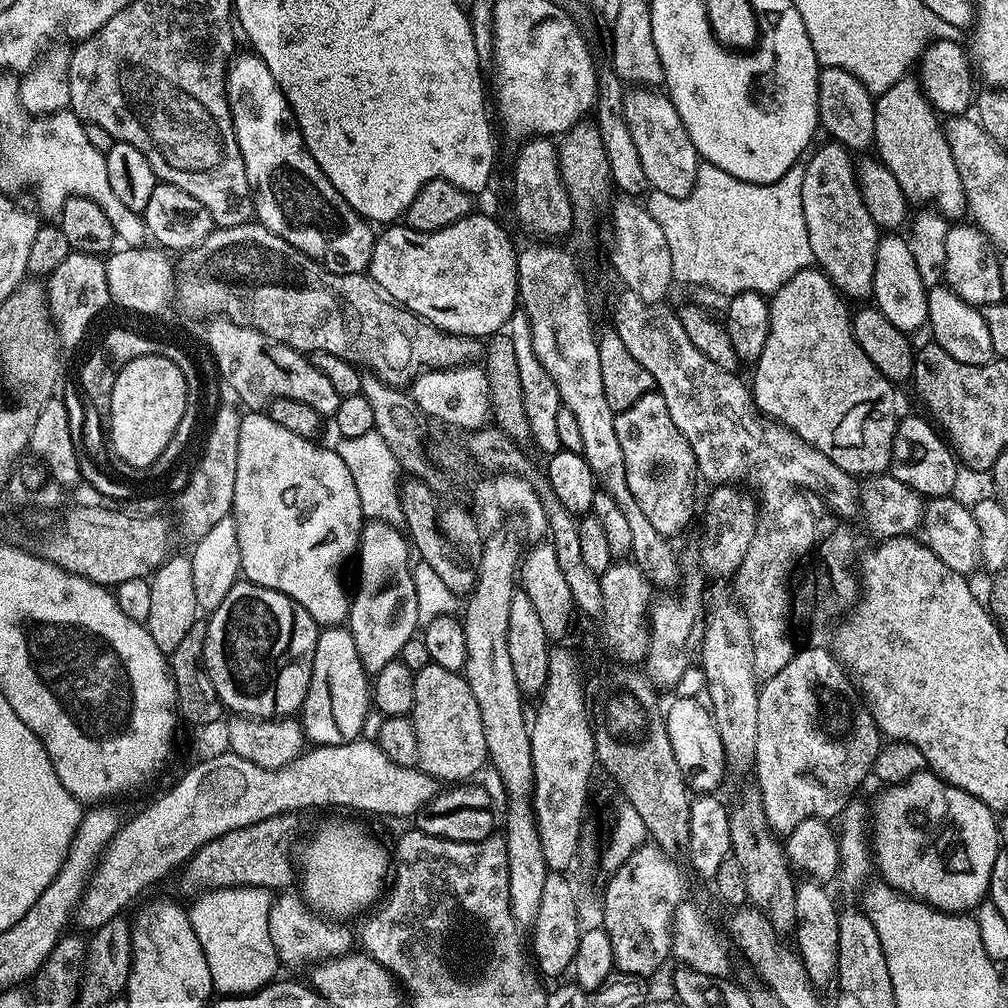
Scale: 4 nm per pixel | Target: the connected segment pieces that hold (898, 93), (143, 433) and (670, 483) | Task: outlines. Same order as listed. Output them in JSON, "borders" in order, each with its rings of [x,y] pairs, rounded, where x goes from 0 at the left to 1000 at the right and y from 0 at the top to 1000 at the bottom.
{"borders":[[[[895,78],[883,89],[872,92],[868,100],[868,154],[891,177],[891,185],[895,185],[906,203],[924,204],[941,219],[951,219],[960,209],[954,177],[950,177],[950,165],[946,165],[946,153],[942,153],[934,116],[918,97],[912,78]]],[[[143,353],[133,355],[116,370],[113,379],[112,394],[109,397],[109,433],[111,444],[119,451],[123,460],[128,460],[128,465],[137,462],[149,462],[166,444],[166,439],[173,433],[175,426],[180,424],[185,417],[186,407],[186,379],[182,374],[174,356],[167,353]]],[[[648,387],[641,390],[629,403],[610,410],[609,428],[617,446],[622,481],[634,505],[653,530],[674,533],[687,516],[687,503],[690,500],[690,455],[685,438],[669,423],[665,407],[661,407],[661,395]]]]}

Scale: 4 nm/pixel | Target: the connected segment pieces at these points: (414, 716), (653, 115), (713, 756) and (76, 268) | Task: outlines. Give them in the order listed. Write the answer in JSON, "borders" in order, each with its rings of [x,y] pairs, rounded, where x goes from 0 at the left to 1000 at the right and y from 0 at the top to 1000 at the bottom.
{"borders":[[[[428,657],[412,664],[407,713],[413,733],[413,758],[434,776],[467,775],[468,769],[485,757],[474,696],[470,696],[470,688],[466,688],[456,667],[447,667]]],[[[627,85],[619,92],[619,108],[621,109],[621,125],[625,129],[625,137],[629,137],[629,146],[633,149],[637,169],[641,169],[644,184],[650,189],[665,192],[669,196],[677,196],[685,192],[690,180],[690,169],[696,160],[690,153],[688,141],[685,141],[685,133],[681,133],[681,125],[677,125],[677,117],[673,117],[673,109],[669,109],[666,97],[655,89]]],[[[675,690],[667,699],[664,700],[663,706],[659,710],[659,719],[663,721],[663,731],[665,740],[669,744],[669,753],[672,757],[673,764],[677,766],[679,777],[684,783],[690,788],[706,788],[711,784],[717,774],[720,774],[720,763],[718,760],[718,741],[716,732],[712,732],[712,724],[706,715],[705,705],[697,697],[686,694],[683,690]]],[[[84,250],[67,251],[66,256],[46,275],[46,299],[48,313],[59,336],[67,341],[75,341],[83,333],[87,320],[109,302],[104,259],[97,254],[90,254]]]]}

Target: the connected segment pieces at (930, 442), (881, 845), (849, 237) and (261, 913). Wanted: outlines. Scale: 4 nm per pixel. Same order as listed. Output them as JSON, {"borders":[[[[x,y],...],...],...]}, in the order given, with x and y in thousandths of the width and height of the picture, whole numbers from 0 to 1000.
{"borders":[[[[914,413],[892,414],[885,439],[883,471],[918,493],[938,492],[945,487],[944,483],[948,480],[950,457],[939,436]]],[[[924,764],[907,768],[907,772],[894,778],[878,781],[876,785],[877,787],[863,798],[863,845],[867,850],[868,860],[869,857],[873,860],[872,868],[877,876],[902,891],[908,891],[926,901],[933,902],[934,905],[960,907],[965,904],[963,901],[970,900],[974,895],[977,896],[982,879],[982,863],[986,863],[986,851],[990,851],[990,847],[994,843],[989,807],[980,803],[970,792],[966,792],[966,788],[958,788],[958,784],[948,782],[945,778],[939,778],[934,770]]],[[[820,142],[801,156],[796,177],[796,212],[800,212],[806,257],[834,294],[861,298],[866,293],[868,248],[875,234],[855,200],[846,152],[836,143]]],[[[237,880],[202,883],[188,900],[192,927],[200,935],[211,981],[218,986],[249,986],[275,971],[276,953],[268,935],[266,908],[272,889],[265,881]]]]}

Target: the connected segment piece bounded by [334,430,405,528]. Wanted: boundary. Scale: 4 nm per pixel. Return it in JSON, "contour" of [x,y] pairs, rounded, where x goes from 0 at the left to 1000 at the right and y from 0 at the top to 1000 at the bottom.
{"contour":[[[370,427],[358,434],[338,434],[335,438],[332,439],[332,446],[351,474],[362,515],[398,523],[402,519],[400,495],[397,491],[399,465],[379,433]]]}

